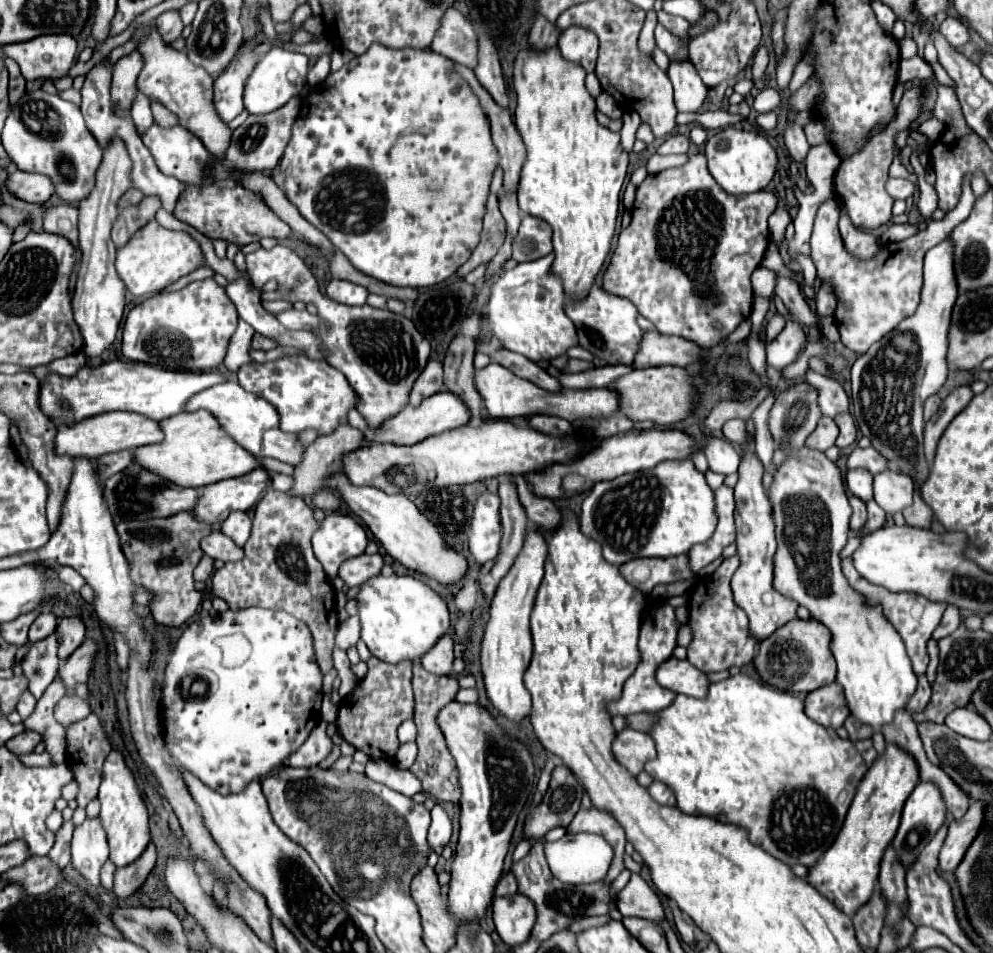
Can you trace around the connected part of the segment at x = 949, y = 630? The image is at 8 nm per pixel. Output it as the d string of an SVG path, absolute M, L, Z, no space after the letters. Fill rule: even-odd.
M948 605L946 613L944 613L944 617L942 617L942 623L940 623L938 629L932 633L932 637L934 637L936 641L942 639L942 637L948 637L948 635L952 635L952 633L960 627L960 623L962 623L962 619L960 619L960 611L958 611L956 607Z

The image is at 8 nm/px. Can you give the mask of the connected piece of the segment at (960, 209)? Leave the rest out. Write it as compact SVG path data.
M966 181L966 185L962 187L962 201L956 205L956 209L946 213L942 221L928 221L928 227L924 231L918 231L916 235L900 243L884 245L878 251L878 257L874 257L874 261L866 261L866 265L858 265L858 261L854 261L854 257L850 257L850 253L846 253L842 245L842 237L838 233L840 211L834 199L828 199L818 207L810 239L810 257L818 269L818 279L832 281L832 287L838 297L834 319L840 331L840 339L848 349L856 351L858 355L866 353L870 345L890 333L890 329L894 329L902 319L916 313L922 289L922 257L926 249L944 241L946 233L950 233L950 229L954 229L970 215L974 203L976 197L970 189L970 183Z

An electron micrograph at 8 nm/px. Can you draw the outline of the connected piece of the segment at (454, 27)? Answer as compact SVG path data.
M446 9L430 49L438 55L444 55L448 59L454 59L456 63L474 69L476 37L470 21L466 21L466 17L458 9Z

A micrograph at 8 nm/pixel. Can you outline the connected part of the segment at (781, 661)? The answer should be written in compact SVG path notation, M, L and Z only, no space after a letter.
M794 619L790 621L790 625L784 625L782 629L778 629L774 637L768 637L766 641L762 641L762 645L758 645L760 649L754 663L760 677L768 685L778 687L782 691L792 691L792 693L798 693L798 691L810 693L836 679L836 663L830 651L830 641L832 641L832 633L820 621Z

